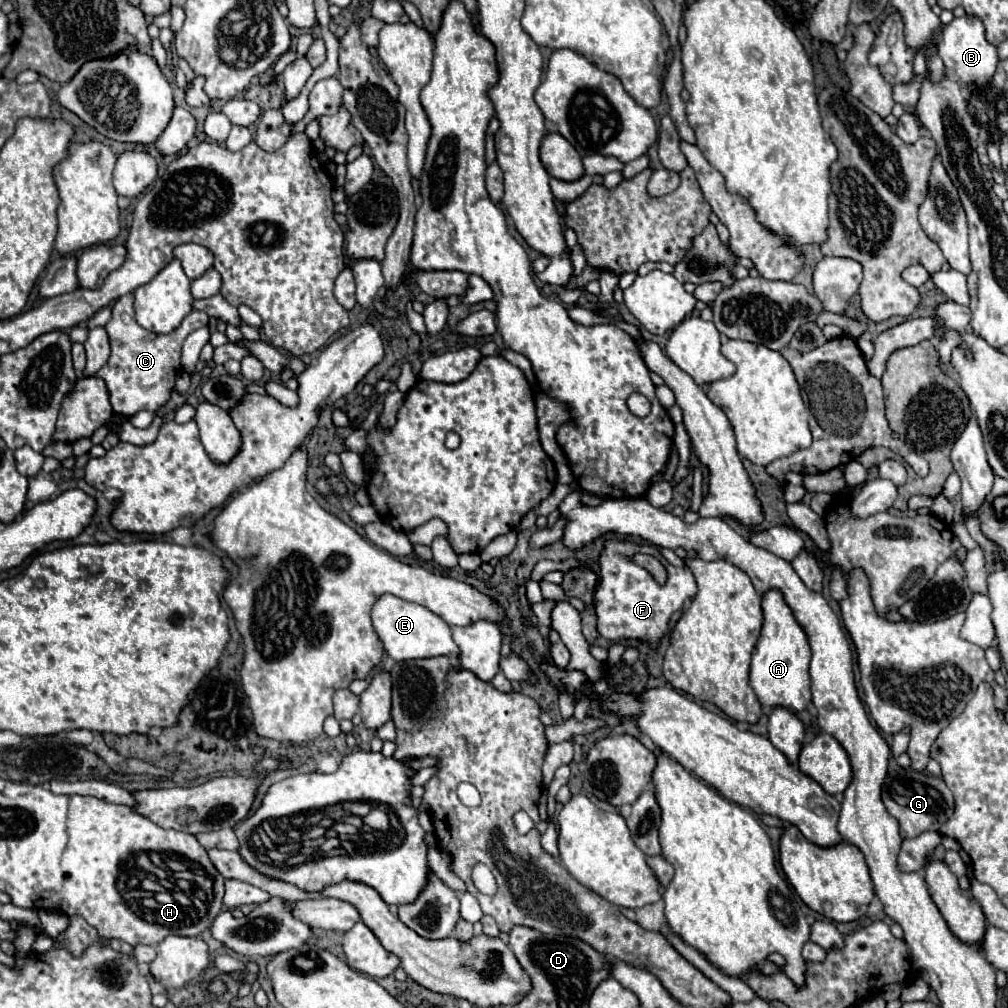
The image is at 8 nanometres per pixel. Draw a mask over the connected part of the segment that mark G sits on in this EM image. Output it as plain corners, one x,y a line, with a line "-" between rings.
903,768
899,772
887,774
881,796
889,814
897,818
901,826
901,838
917,838
927,830
939,830
941,824
945,824
955,810
953,794
945,786
943,778
927,772
917,772
913,768

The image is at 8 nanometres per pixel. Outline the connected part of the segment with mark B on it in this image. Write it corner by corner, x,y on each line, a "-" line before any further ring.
961,16
955,18
951,24
947,24
937,52
943,64
947,66
947,72
957,76
963,86
979,86
979,94
987,90
987,82
991,82
991,78
995,76
999,58
997,58
997,48
985,40
985,28
979,18

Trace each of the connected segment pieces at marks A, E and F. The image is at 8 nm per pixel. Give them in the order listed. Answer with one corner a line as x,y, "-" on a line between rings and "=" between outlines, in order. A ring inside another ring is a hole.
777,588
767,590
761,596
761,608
763,608
763,628
751,658
751,678
749,678
751,688
755,690
763,706
787,706
793,708
795,712
801,712
811,702
809,638
803,626
797,622
793,610
787,606
781,590
=
383,594
377,598
371,610
373,628
379,636
379,640
385,646
385,652
397,660
415,660
415,658
433,658
433,656
447,656
447,654
459,654
457,644
451,638
451,628
447,622
443,622
437,614
427,610
425,606
401,600
393,594
=
607,540
599,556
599,580
595,586
595,614
597,614
597,632
611,640
641,640
651,648
657,648
663,636
669,632
671,618
685,608
691,596
697,594
695,576
687,566
671,566
659,552
657,546
637,544
631,540
-
643,552
661,560
667,568
667,582
659,586
653,576
629,560
631,554

